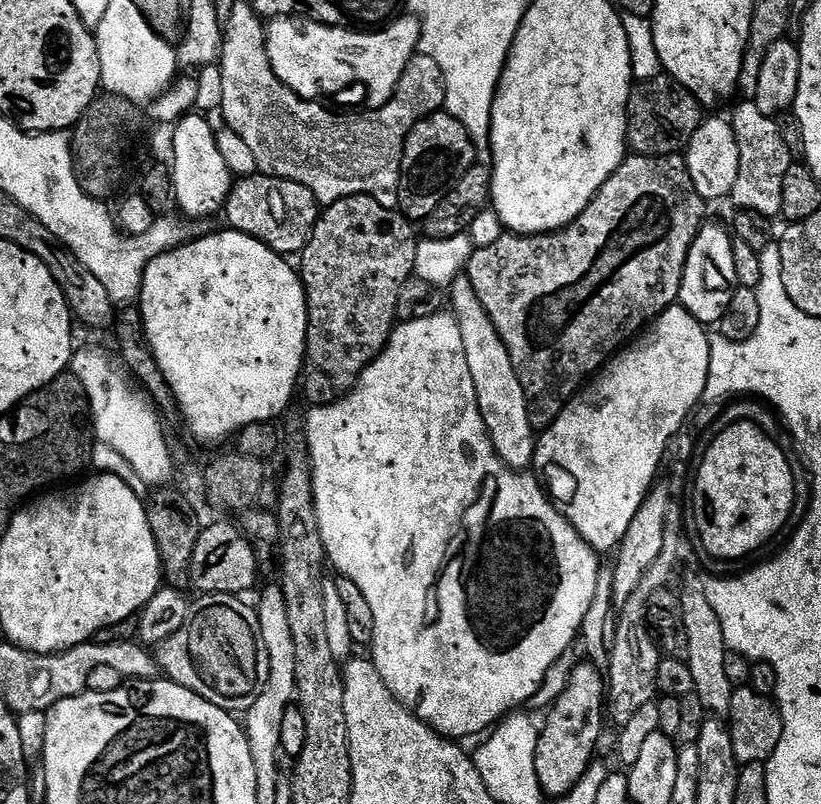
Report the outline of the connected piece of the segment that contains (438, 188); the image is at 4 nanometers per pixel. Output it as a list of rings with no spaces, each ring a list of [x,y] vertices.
[[[443,110],[422,118],[414,130],[410,130],[404,143],[398,182],[398,211],[408,220],[422,222],[434,214],[438,202],[446,198],[458,178],[466,174],[477,160],[476,147],[472,145],[470,134],[466,134],[466,126],[462,126],[458,118]]]

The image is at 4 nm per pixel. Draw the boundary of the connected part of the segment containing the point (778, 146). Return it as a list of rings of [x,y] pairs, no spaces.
[[[740,102],[730,115],[734,138],[738,142],[738,178],[734,178],[730,203],[733,209],[757,212],[769,218],[780,216],[782,182],[786,170],[794,163],[794,152],[783,141],[781,125],[773,117],[762,114],[754,102]]]

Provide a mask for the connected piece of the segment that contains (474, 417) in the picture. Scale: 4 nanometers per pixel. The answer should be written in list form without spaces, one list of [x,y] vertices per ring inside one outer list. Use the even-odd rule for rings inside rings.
[[[441,314],[397,323],[388,345],[360,375],[351,392],[335,404],[321,404],[311,411],[306,416],[304,434],[308,437],[308,456],[312,460],[312,489],[324,554],[327,563],[331,567],[333,564],[343,579],[354,582],[354,586],[362,590],[366,602],[370,602],[370,610],[374,614],[370,659],[376,665],[378,674],[382,674],[382,682],[386,682],[399,704],[411,708],[433,732],[449,738],[487,733],[505,716],[523,709],[520,707],[527,700],[534,699],[548,671],[552,672],[564,652],[577,643],[583,619],[594,599],[602,567],[601,557],[583,540],[578,530],[570,526],[547,491],[542,490],[541,481],[535,475],[507,468],[502,458],[498,458],[480,413],[474,378],[470,378],[470,366],[466,366],[462,330],[458,330],[455,316]]]

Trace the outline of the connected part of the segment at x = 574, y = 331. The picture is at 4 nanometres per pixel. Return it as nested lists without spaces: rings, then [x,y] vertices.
[[[632,154],[620,163],[615,174],[600,187],[590,206],[586,206],[586,210],[582,210],[582,214],[578,214],[578,218],[574,218],[574,222],[570,222],[566,227],[559,228],[557,232],[546,232],[543,236],[503,234],[490,246],[482,246],[473,251],[466,269],[468,281],[470,286],[474,286],[474,294],[478,294],[478,302],[482,302],[506,350],[510,350],[510,362],[514,362],[518,382],[522,382],[522,390],[526,394],[526,406],[530,414],[530,426],[533,430],[549,428],[556,421],[565,404],[580,391],[589,377],[599,373],[609,359],[625,347],[645,325],[661,316],[667,308],[679,301],[686,258],[690,254],[690,246],[694,238],[699,234],[706,220],[704,208],[706,208],[706,202],[700,197],[698,190],[694,190],[694,182],[688,173],[688,161],[683,155]]]

